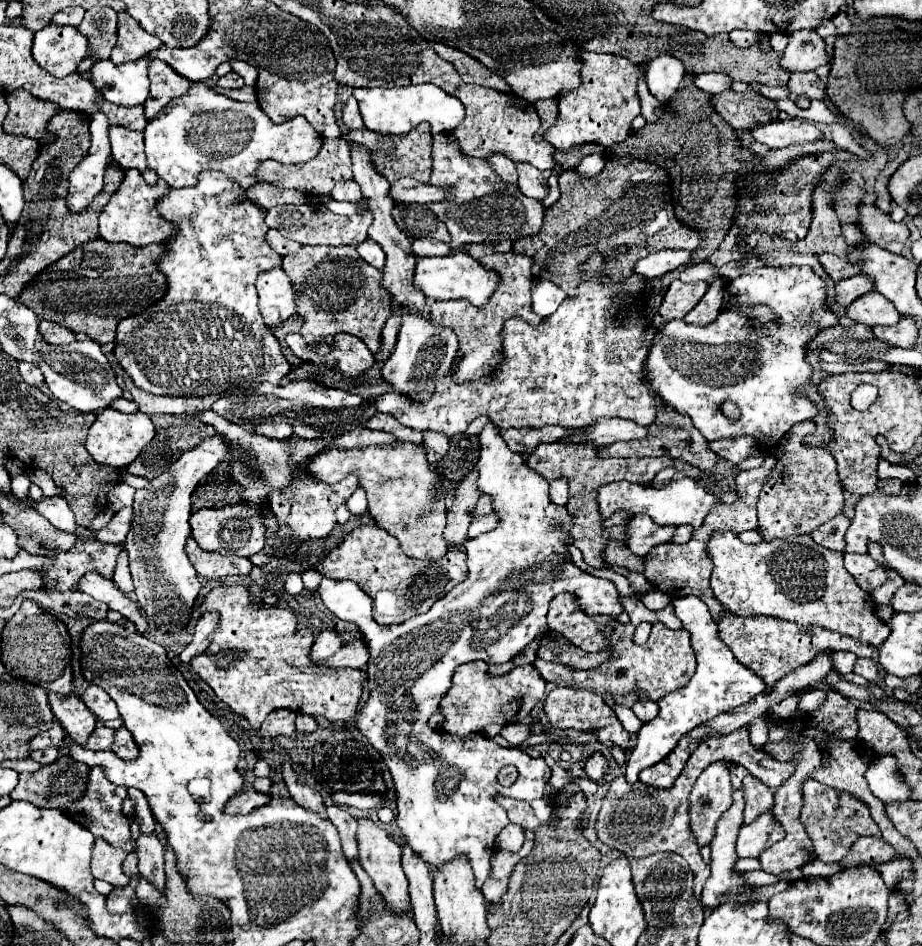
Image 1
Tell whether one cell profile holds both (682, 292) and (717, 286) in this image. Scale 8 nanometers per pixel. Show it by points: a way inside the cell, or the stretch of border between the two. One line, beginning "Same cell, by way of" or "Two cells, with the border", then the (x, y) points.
Two cells, with the border (683, 320), (683, 317), (695, 305), (699, 304), (703, 295), (707, 292), (710, 282)

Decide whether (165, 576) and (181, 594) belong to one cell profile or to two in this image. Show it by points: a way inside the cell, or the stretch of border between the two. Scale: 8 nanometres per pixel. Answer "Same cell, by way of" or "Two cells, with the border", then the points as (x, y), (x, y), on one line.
Same cell, by way of (180, 579)

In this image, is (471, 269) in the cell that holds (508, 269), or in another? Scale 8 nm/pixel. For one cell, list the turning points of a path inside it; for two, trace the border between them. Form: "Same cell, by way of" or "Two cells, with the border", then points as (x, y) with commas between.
Two cells, with the border (431, 303), (464, 300), (464, 302), (469, 302), (475, 307), (486, 306), (502, 283), (502, 277), (498, 271), (485, 267), (480, 260)

